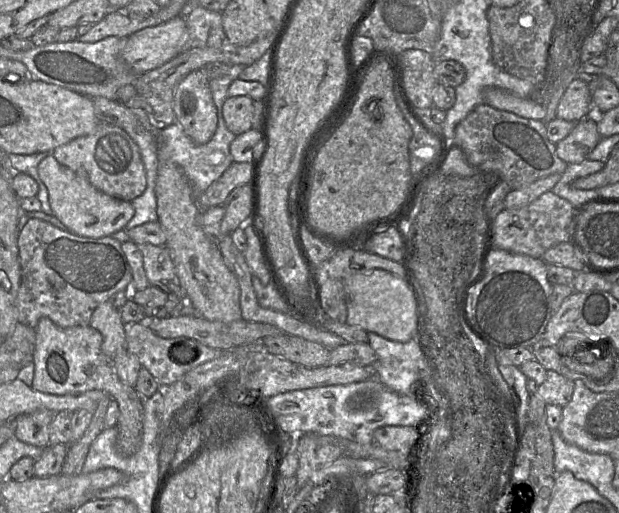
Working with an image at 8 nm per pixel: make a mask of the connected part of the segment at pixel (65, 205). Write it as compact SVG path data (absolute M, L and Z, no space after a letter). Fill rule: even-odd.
M51 153L39 163L37 170L47 187L54 216L75 235L94 239L111 236L123 230L135 213L131 202L99 191L86 178L60 164Z

